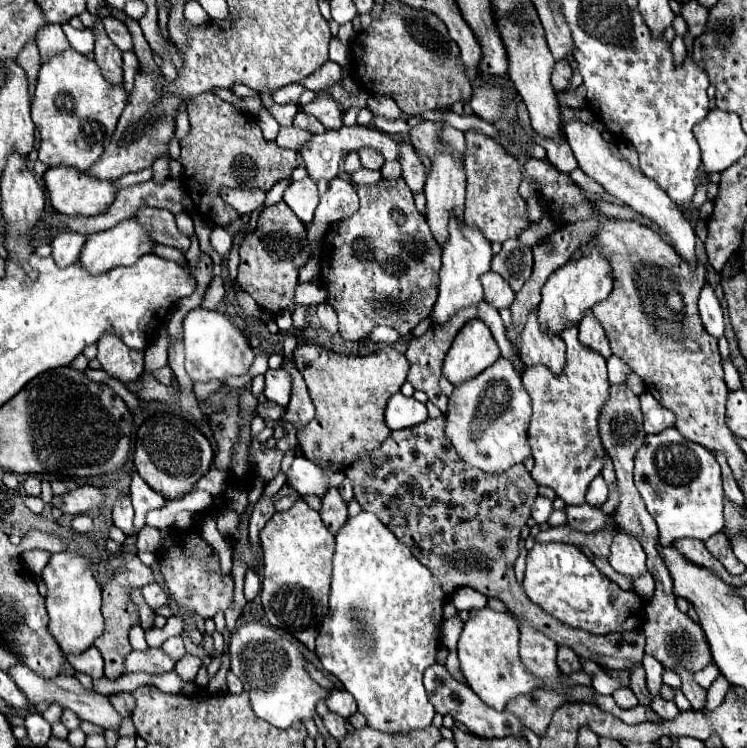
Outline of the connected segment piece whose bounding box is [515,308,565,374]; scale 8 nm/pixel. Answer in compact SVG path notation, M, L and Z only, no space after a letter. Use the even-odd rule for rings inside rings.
M533 308L525 320L525 328L521 336L517 336L515 344L519 348L519 358L525 362L525 366L533 364L547 364L555 374L563 370L565 364L565 342L541 328L539 324L539 310Z

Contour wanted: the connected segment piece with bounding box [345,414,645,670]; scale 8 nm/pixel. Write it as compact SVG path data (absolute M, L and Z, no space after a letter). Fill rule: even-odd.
M441 414L439 418L429 418L413 428L391 432L381 448L377 448L377 452L369 452L367 456L361 456L361 460L355 460L349 468L345 468L345 476L351 480L355 498L359 500L363 510L373 512L383 524L387 524L387 528L413 550L413 556L417 556L421 564L433 570L433 576L441 580L441 588L447 596L453 596L453 592L461 586L475 588L487 598L495 596L503 600L513 614L523 614L533 628L541 630L551 640L573 648L579 656L595 660L603 668L629 670L633 668L633 664L641 662L645 648L643 630L629 630L605 636L595 636L585 630L573 630L571 626L557 622L553 616L537 608L537 604L533 604L517 584L513 564L519 556L519 534L531 516L531 506L537 498L539 488L523 464L515 464L501 474L487 474L479 468L473 468L471 464L465 464L461 456L453 452L453 444L449 444L449 438L445 436L445 416Z

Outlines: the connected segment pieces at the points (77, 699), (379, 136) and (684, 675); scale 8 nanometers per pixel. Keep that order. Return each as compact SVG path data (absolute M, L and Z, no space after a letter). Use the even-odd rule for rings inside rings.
M17 664L9 670L9 676L13 678L13 682L27 694L29 702L35 706L37 702L41 700L49 700L49 702L57 702L61 704L63 708L69 708L73 710L81 720L89 720L105 730L119 730L121 728L121 722L123 722L123 716L111 706L109 698L105 694L99 694L99 692L93 692L93 690L87 690L81 686L81 682L77 678L71 678L71 676L57 676L53 680L43 680L41 676L37 676L33 670L29 670L25 664Z
M359 124L343 126L341 130L335 130L335 132L333 130L325 130L323 134L313 134L311 140L299 150L299 154L305 160L305 168L307 168L309 176L317 182L321 178L333 180L337 176L341 156L347 156L349 152L357 152L357 150L361 150L365 146L379 150L385 156L385 160L397 160L397 156L399 156L399 146L397 146L395 140L391 140L389 134L379 132L379 130L371 130L371 128L365 128L365 126L359 126Z
M675 670L677 672L677 676L681 678L681 684L683 684L683 694L687 696L687 700L691 702L691 706L693 706L693 710L701 710L703 706L705 706L705 690L695 682L695 678L693 678L693 672L689 672L689 670Z

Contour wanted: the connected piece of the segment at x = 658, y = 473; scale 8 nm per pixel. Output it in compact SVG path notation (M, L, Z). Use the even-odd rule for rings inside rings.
M675 428L645 436L635 456L635 486L659 526L661 546L671 546L681 538L705 542L725 526L721 470L715 456L707 448L683 438Z

